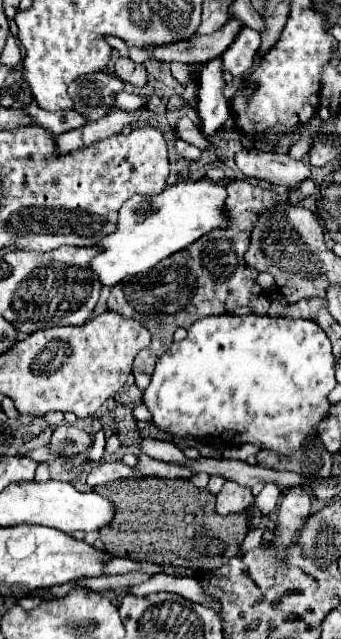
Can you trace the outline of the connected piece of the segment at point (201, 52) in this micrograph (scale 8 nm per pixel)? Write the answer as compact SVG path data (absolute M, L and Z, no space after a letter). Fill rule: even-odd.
M238 20L226 22L216 34L194 36L184 42L172 42L162 46L144 46L142 50L150 52L160 62L182 62L182 64L206 64L212 58L218 58L234 40L242 24Z

